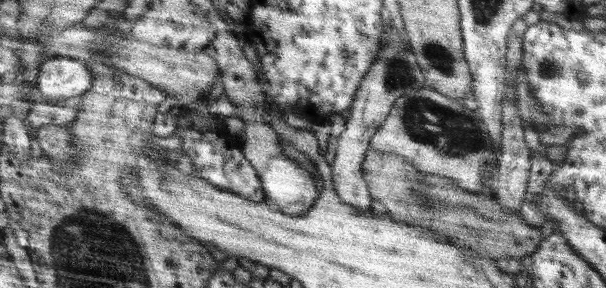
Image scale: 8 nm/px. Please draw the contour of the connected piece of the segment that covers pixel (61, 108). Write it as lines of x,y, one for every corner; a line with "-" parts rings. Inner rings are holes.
80,96
70,97
63,101
39,101
30,111
27,122
35,131
41,129
44,125
64,125
76,118
77,112
80,110

